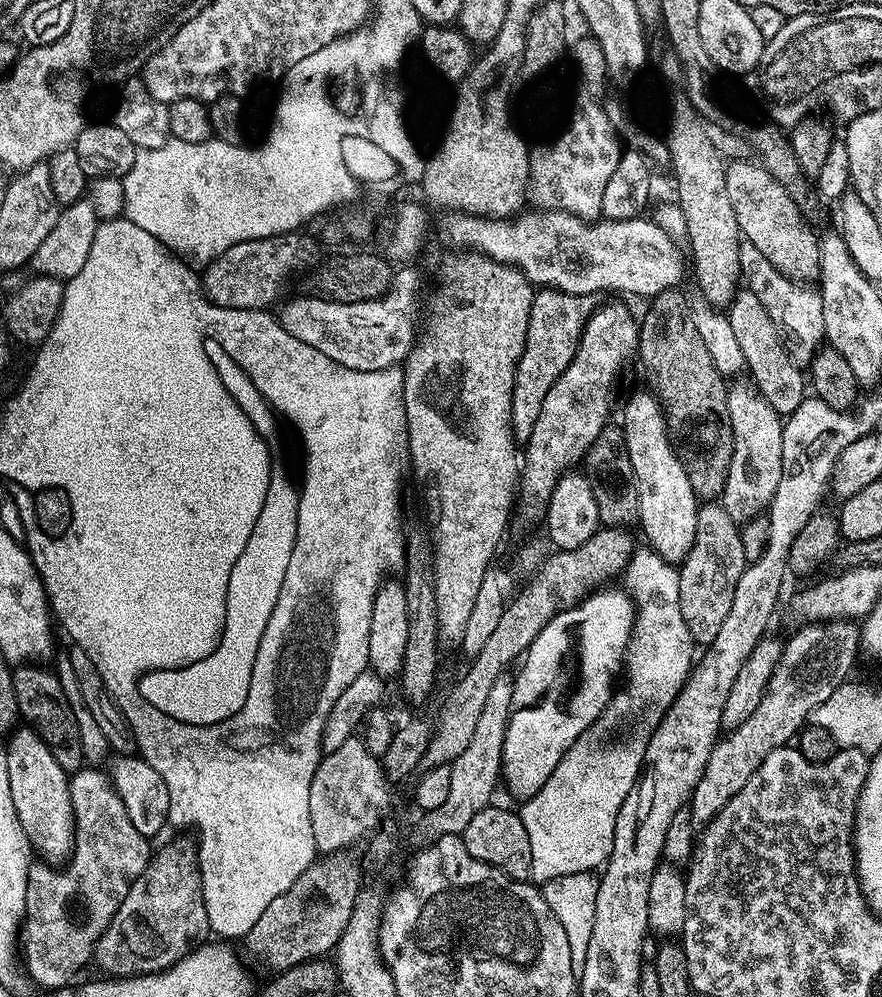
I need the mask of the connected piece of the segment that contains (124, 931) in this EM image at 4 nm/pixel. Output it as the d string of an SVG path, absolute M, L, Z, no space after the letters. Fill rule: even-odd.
M164 848L157 856L155 853L149 859L146 870L142 870L139 878L132 883L110 926L106 926L100 935L100 941L96 943L94 951L100 955L100 963L108 971L121 972L125 978L163 972L167 968L173 968L192 951L197 942L207 937L204 935L209 935L208 915L200 889L200 873L189 861L188 864L172 848Z

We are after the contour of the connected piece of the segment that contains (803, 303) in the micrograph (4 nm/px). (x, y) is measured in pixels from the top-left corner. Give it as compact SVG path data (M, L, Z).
M741 239L740 242L740 267L747 270L746 276L752 279L751 287L762 291L762 299L767 306L769 312L778 321L781 329L785 333L793 332L798 339L804 344L819 345L825 339L824 319L822 318L822 294L819 287L810 286L811 283L801 282L799 279L792 279L782 270L778 270L777 266L770 264L770 258L766 258L762 254L762 250L758 250L758 246L754 246L754 242L748 239Z

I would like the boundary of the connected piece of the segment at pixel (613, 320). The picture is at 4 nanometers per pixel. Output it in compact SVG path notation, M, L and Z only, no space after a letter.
M610 302L589 315L575 356L546 391L538 420L534 422L533 433L526 443L526 471L542 486L546 497L551 496L557 480L575 465L572 463L580 455L580 459L585 455L586 447L609 423L608 395L612 392L612 383L623 364L637 355L641 333L637 316L635 318L622 302Z

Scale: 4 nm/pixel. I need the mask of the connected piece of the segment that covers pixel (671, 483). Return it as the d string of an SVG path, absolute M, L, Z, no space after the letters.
M636 392L629 398L622 419L624 444L630 450L630 462L640 484L638 524L644 527L644 536L649 540L645 541L665 560L680 562L694 546L698 497L688 477L687 463L668 437L669 421L661 401L657 400L648 392Z

